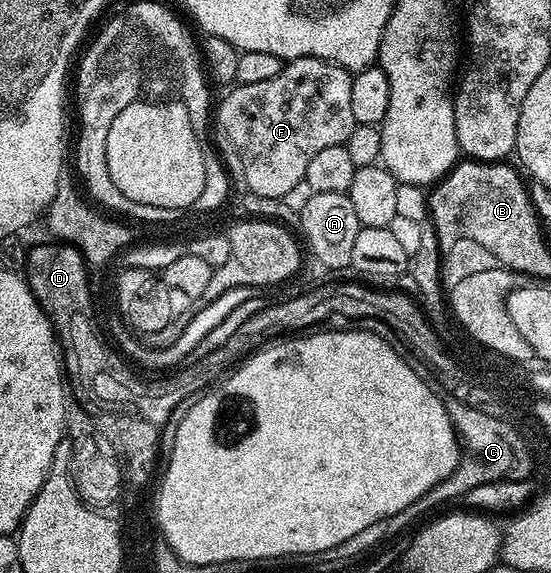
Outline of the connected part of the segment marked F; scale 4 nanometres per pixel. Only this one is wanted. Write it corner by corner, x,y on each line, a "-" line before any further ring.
298,56
287,61
279,74
274,78
270,78
267,82
250,82
249,84
236,84
229,87
228,92
224,96
224,101
220,104
220,121
218,127
226,130
226,135
230,138
230,142
237,147
238,155
242,158
243,172
246,174
247,185
250,193
261,195
262,198
272,198
283,200
286,194
290,194
290,189
298,186
298,182
304,180
306,174
306,166
310,166
310,158
314,154
319,154
322,150
326,150
326,146
345,145
350,138
350,134
356,128
354,122
354,113
350,107
350,86
352,85
353,73
344,69
341,64
331,64
330,61
323,58
314,58
313,56

